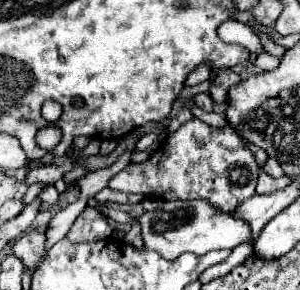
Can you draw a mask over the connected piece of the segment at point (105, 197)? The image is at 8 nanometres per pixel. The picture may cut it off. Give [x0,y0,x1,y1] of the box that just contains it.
[95,188,143,204]

